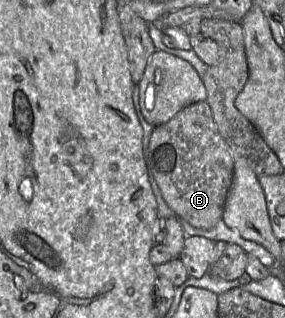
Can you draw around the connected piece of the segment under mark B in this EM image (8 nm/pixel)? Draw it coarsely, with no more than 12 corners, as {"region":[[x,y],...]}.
{"region":[[207,101],[156,126],[148,153],[178,218],[222,220],[235,160]]}

